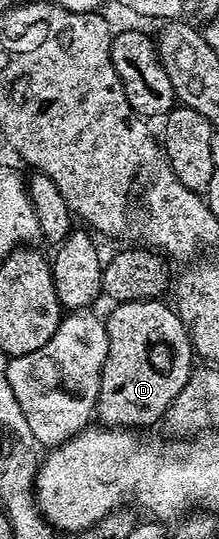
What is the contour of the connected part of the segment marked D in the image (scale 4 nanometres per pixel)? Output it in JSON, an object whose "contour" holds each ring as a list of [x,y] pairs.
{"contour":[[[161,298],[123,300],[114,303],[109,317],[104,317],[109,345],[106,360],[102,364],[95,416],[106,428],[152,429],[149,427],[164,417],[171,402],[175,402],[179,390],[187,386],[187,378],[195,367],[193,344],[189,341],[189,331],[185,329],[185,323],[177,317],[176,311],[170,305],[168,308],[163,301]]]}

